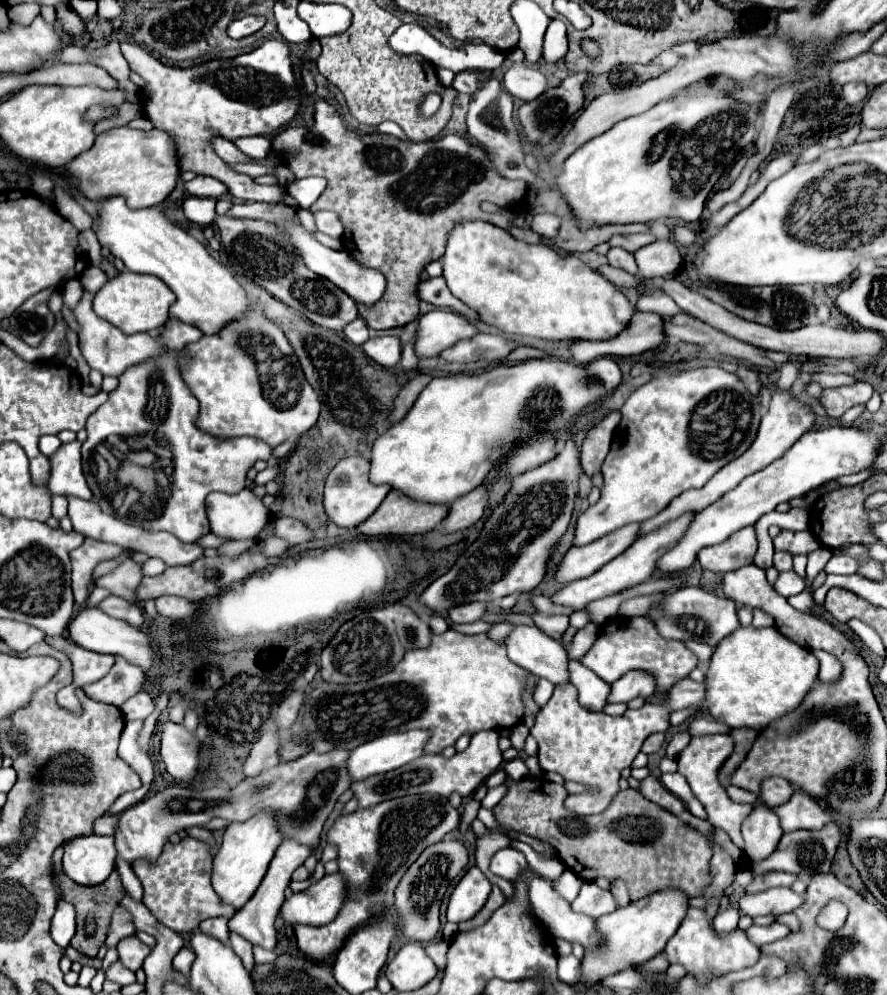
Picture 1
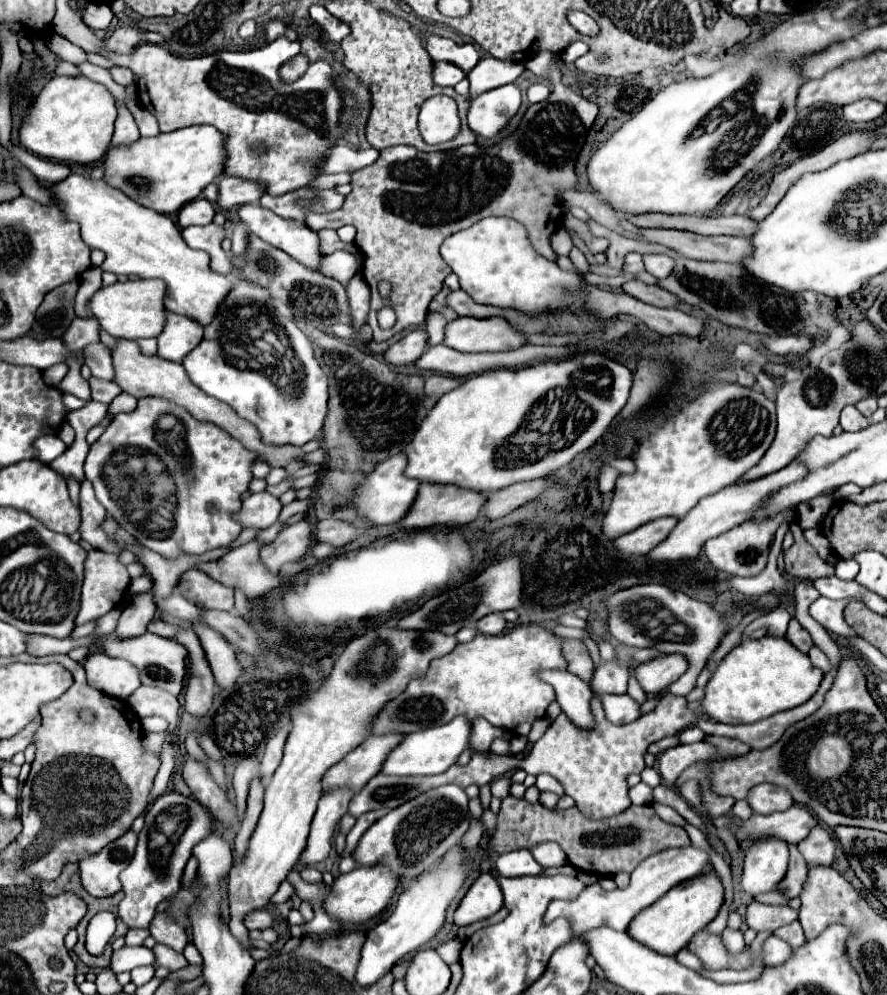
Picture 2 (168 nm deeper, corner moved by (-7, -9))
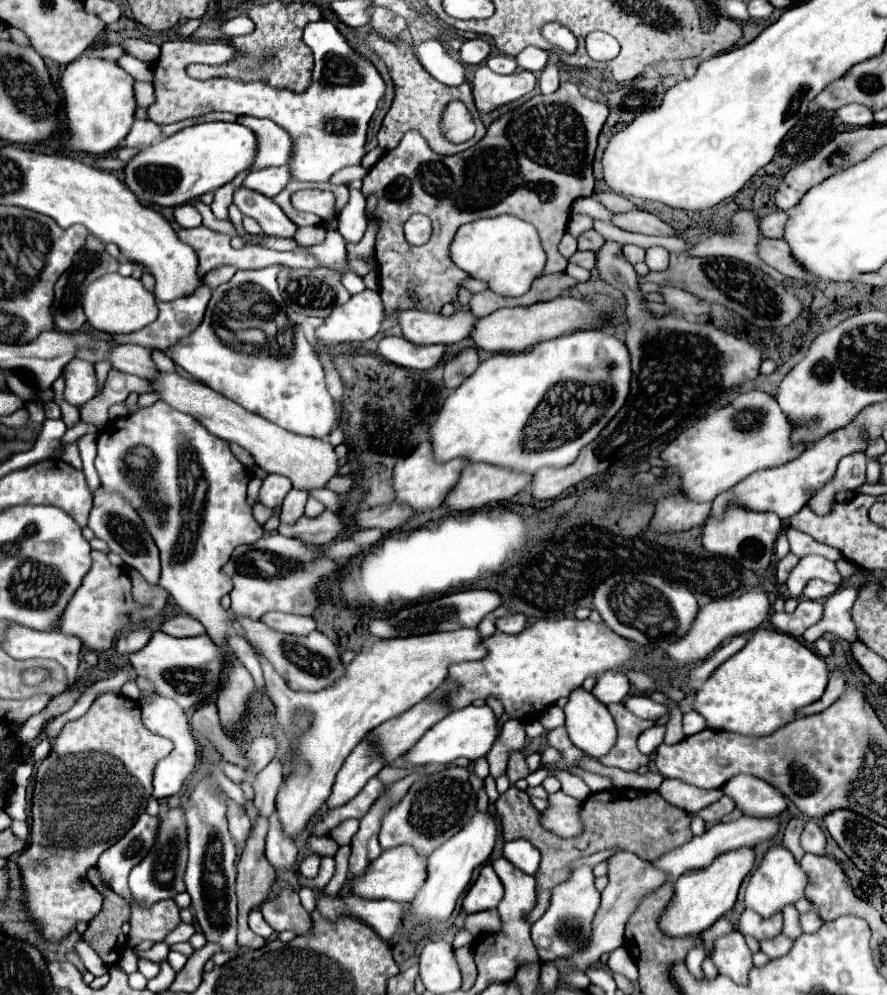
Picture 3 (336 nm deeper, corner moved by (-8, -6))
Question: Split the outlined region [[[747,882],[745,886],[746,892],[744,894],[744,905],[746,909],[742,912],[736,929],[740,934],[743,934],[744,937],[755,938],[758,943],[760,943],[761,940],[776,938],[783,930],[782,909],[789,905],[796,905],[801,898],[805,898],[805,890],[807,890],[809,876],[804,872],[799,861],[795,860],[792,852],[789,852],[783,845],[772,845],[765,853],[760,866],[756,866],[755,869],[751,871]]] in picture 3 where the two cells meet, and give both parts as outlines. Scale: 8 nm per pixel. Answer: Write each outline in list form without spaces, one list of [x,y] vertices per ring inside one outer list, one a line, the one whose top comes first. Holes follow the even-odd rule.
[[[772,845],[765,853],[760,864],[748,876],[744,905],[764,918],[770,918],[789,905],[796,905],[801,898],[805,898],[805,890],[809,883],[809,876],[804,872],[799,861],[795,860],[792,852],[783,845]]]
[[[745,909],[737,922],[736,929],[744,937],[755,938],[760,943],[761,940],[776,938],[781,934],[783,917],[781,913],[777,913],[770,918],[764,918],[752,910]]]

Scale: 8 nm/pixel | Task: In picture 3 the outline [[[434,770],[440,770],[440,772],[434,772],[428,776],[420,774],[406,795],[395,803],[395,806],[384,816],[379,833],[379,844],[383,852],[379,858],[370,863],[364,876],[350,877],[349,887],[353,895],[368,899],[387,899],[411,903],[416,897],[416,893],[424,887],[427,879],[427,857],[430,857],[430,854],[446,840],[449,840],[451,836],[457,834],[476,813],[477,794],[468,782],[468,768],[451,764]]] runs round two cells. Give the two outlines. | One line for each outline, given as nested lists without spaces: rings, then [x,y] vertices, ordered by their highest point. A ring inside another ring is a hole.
[[[451,764],[434,770],[440,772],[428,776],[420,774],[406,795],[384,816],[379,833],[379,844],[383,850],[409,844],[421,856],[430,857],[476,813],[477,794],[468,782],[468,768]]]
[[[409,844],[383,850],[379,858],[373,860],[367,872],[361,877],[350,877],[349,887],[353,895],[368,899],[387,899],[401,903],[411,903],[416,893],[424,887],[427,879],[427,857],[421,856]]]

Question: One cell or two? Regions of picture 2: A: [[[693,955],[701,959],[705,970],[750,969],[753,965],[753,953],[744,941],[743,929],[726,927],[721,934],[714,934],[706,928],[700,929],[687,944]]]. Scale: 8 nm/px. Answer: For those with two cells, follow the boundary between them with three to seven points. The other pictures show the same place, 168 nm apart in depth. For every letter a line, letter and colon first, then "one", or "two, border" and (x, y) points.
A: two, border (720, 934), (719, 938), (723, 945), (732, 953), (736, 953), (745, 946)

